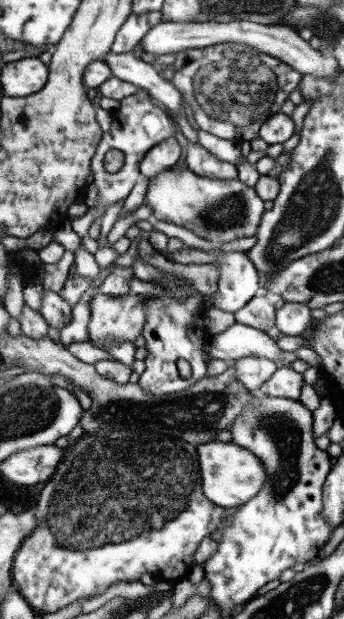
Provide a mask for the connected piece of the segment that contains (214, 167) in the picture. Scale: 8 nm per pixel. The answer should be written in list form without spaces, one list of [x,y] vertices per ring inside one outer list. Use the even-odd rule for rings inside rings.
[[[188,142],[184,157],[187,169],[194,175],[208,179],[237,179],[237,169],[231,163],[218,159],[200,144]]]

